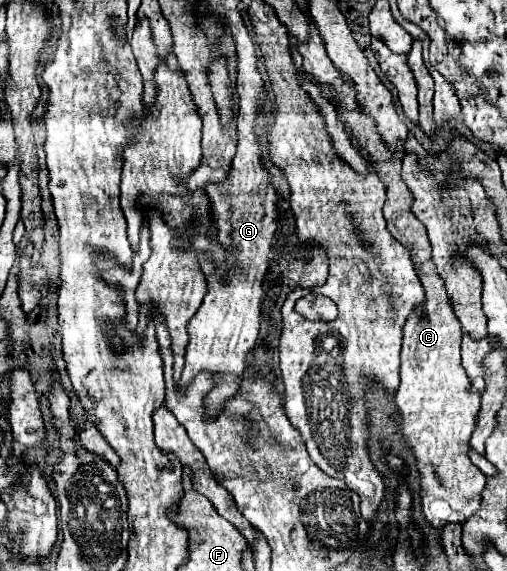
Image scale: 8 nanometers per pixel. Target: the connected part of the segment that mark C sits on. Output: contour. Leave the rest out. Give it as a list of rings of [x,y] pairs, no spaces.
[[[310,17],[310,37],[306,41],[300,41],[298,37],[290,35],[290,45],[302,55],[302,67],[310,75],[314,75],[318,81],[326,81],[328,85],[334,85],[338,89],[338,101],[346,105],[346,113],[338,113],[338,119],[354,129],[354,135],[362,139],[366,149],[370,149],[370,157],[374,161],[374,169],[378,171],[382,183],[386,185],[386,203],[384,203],[384,217],[388,223],[390,233],[398,237],[398,241],[410,251],[414,269],[422,281],[426,303],[422,311],[426,315],[410,315],[406,319],[404,341],[402,341],[402,353],[400,353],[400,387],[396,393],[396,407],[400,413],[400,425],[402,433],[406,437],[406,443],[412,447],[416,459],[418,459],[418,471],[422,479],[422,509],[426,515],[426,521],[432,523],[436,529],[442,529],[446,523],[466,523],[468,517],[478,509],[480,493],[486,485],[484,473],[472,465],[468,457],[470,449],[470,435],[476,427],[476,415],[480,409],[480,395],[470,391],[470,379],[466,377],[466,371],[460,363],[460,321],[452,311],[450,297],[446,297],[446,287],[442,285],[442,277],[438,277],[438,271],[432,263],[430,253],[430,241],[426,227],[414,217],[412,213],[412,193],[406,187],[400,167],[404,159],[404,145],[402,141],[394,145],[392,149],[382,141],[382,135],[378,133],[378,127],[372,117],[364,115],[360,111],[360,105],[356,101],[356,89],[350,85],[352,81],[346,79],[338,69],[334,69],[334,63],[330,61],[322,35],[316,27],[316,23]]]

